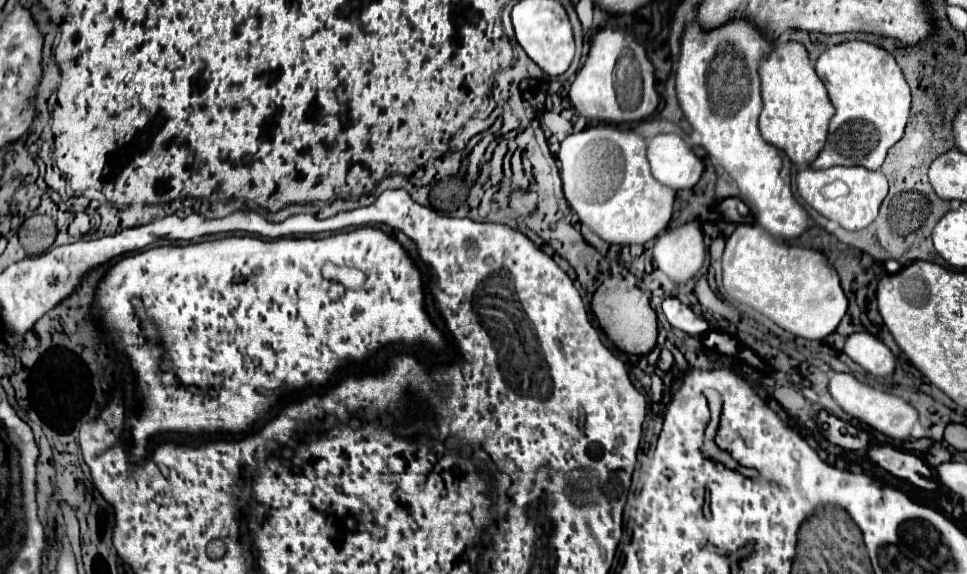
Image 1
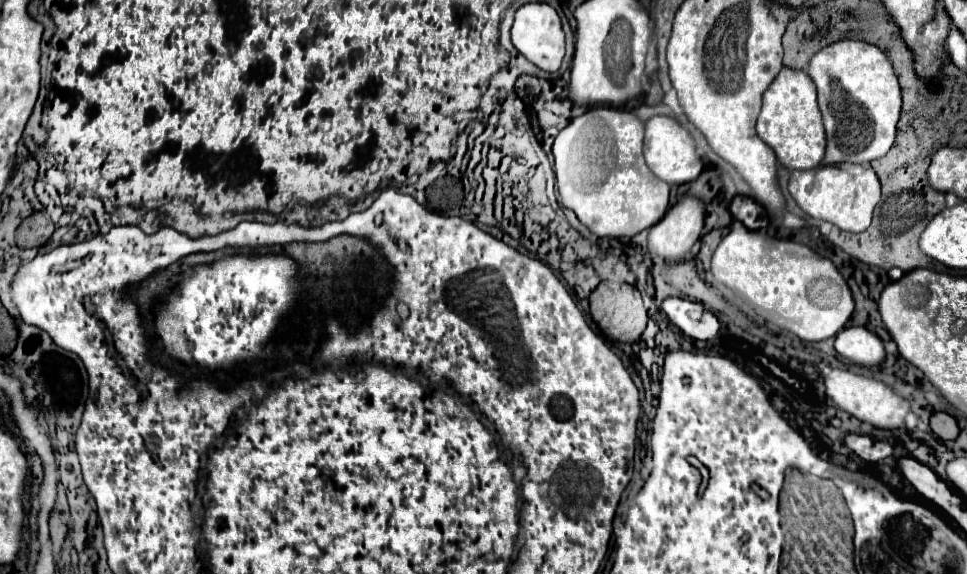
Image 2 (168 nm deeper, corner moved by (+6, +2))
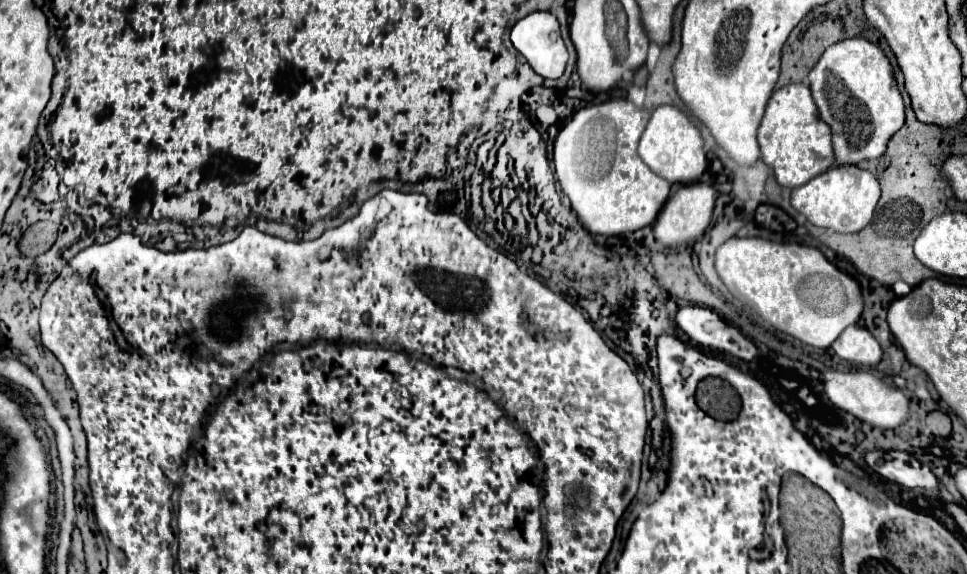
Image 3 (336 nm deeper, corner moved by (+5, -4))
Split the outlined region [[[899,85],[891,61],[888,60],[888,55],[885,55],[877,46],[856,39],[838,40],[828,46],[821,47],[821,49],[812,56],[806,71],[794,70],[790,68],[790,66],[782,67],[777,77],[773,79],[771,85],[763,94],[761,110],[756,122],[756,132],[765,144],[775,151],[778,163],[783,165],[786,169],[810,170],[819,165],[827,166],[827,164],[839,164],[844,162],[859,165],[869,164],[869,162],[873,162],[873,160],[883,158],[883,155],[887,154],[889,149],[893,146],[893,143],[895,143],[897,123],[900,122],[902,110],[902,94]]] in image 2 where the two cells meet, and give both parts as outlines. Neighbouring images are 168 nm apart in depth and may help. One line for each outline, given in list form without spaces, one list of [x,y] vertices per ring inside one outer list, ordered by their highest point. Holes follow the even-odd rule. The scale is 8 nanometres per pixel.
[[[842,39],[821,47],[806,73],[815,83],[826,132],[826,150],[820,165],[869,164],[883,158],[895,143],[902,100],[897,76],[877,46],[856,39]]]
[[[782,67],[763,94],[756,132],[775,151],[778,163],[786,169],[810,170],[820,165],[826,150],[826,132],[817,89],[806,71]]]

